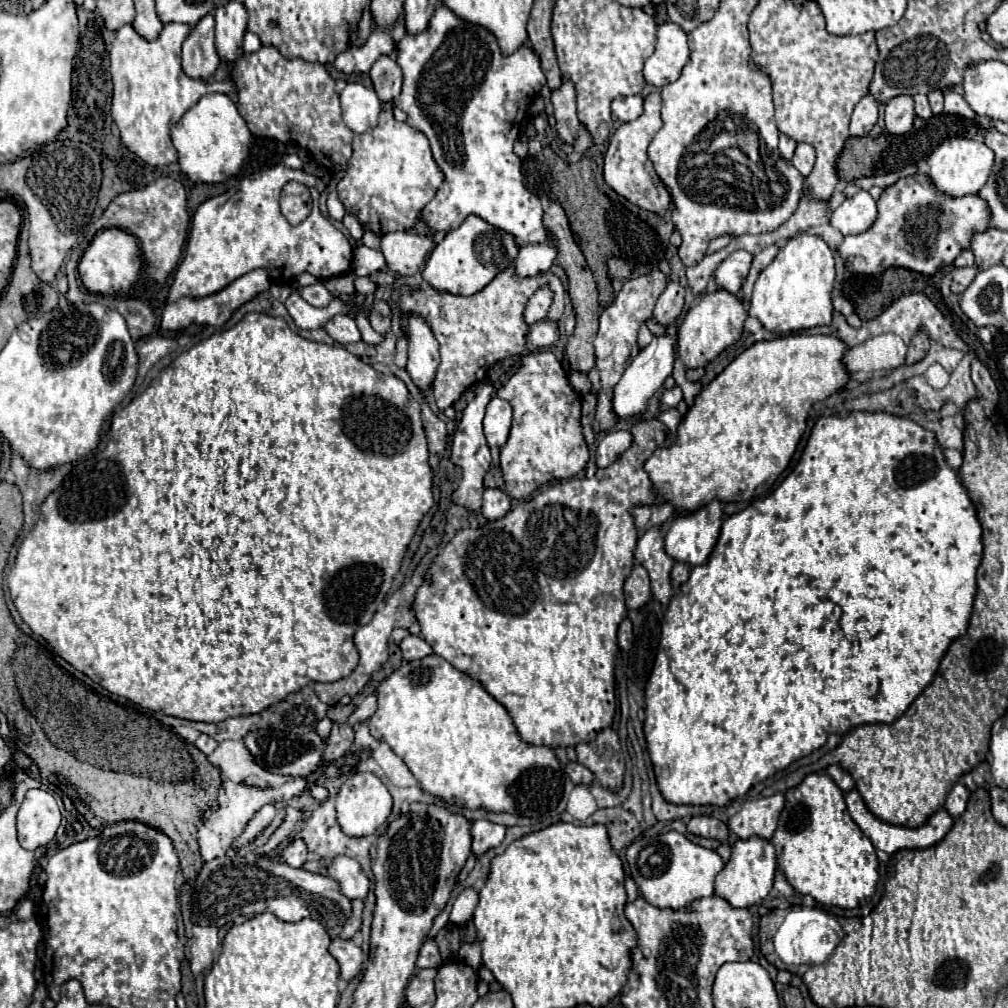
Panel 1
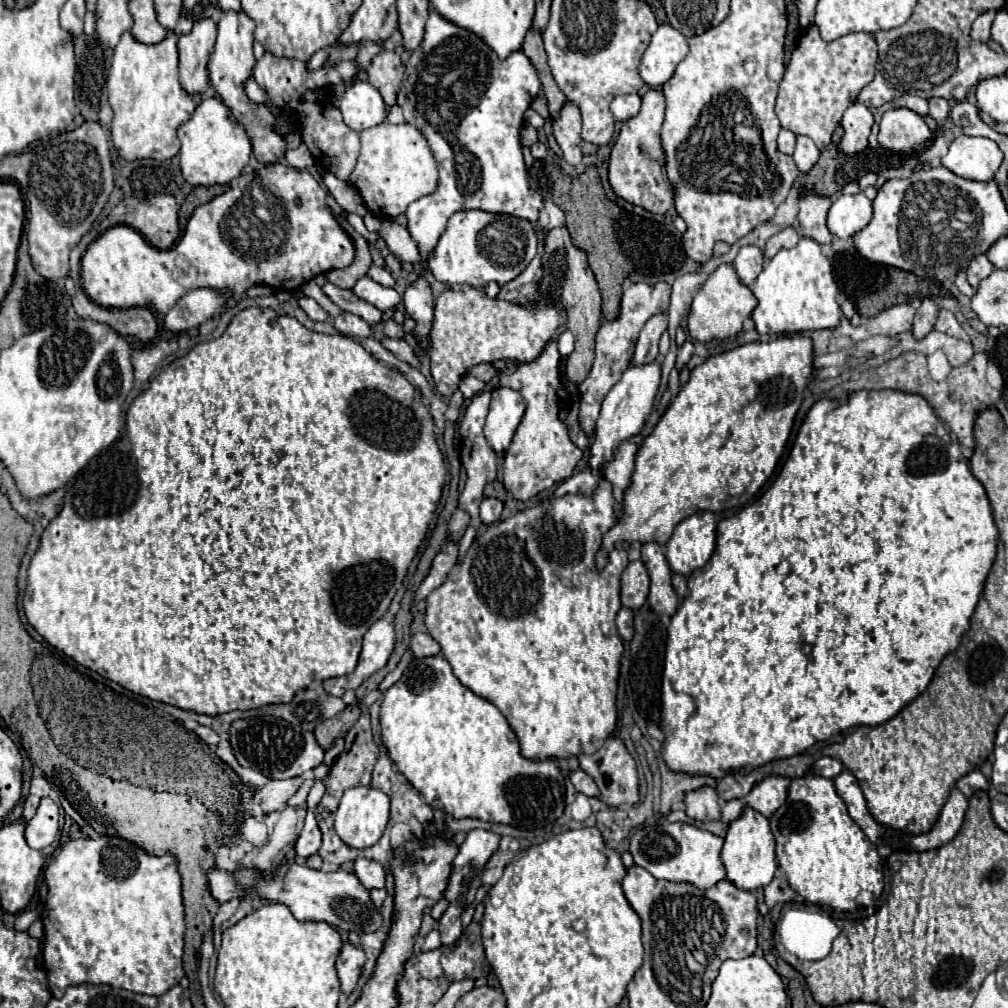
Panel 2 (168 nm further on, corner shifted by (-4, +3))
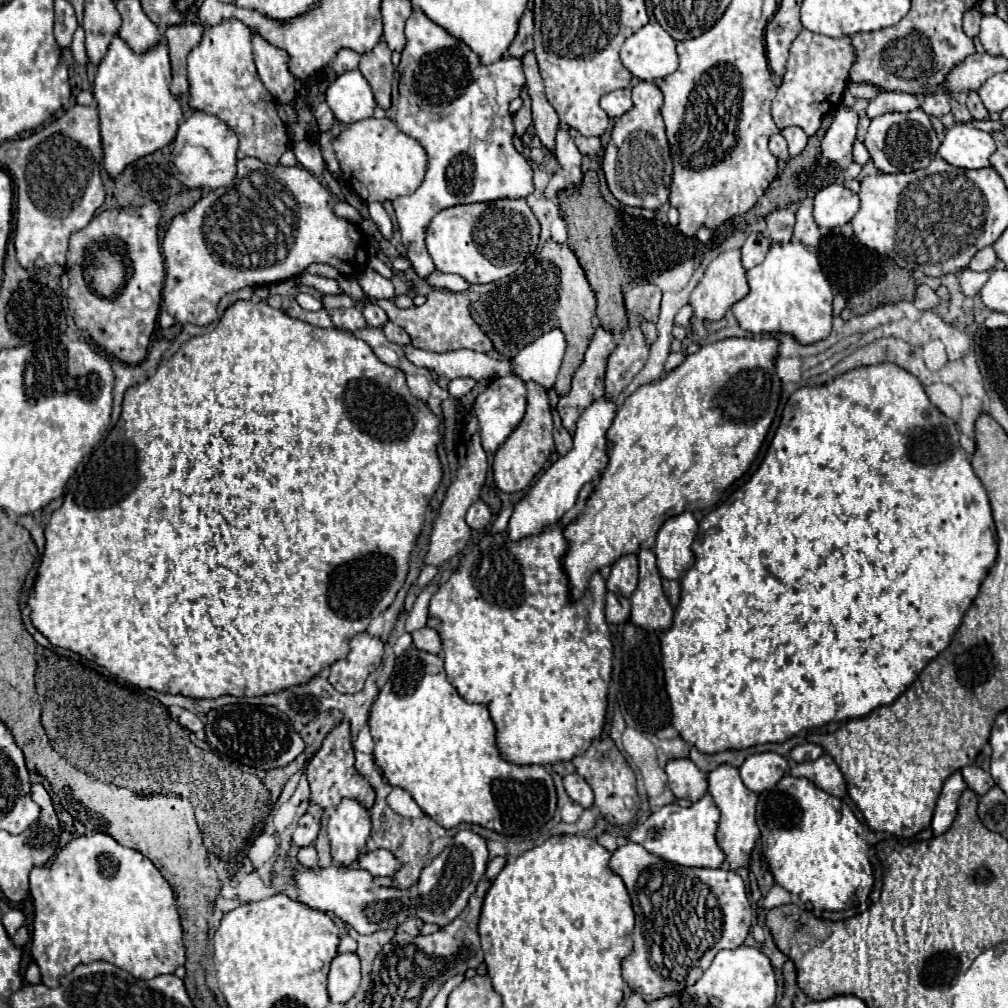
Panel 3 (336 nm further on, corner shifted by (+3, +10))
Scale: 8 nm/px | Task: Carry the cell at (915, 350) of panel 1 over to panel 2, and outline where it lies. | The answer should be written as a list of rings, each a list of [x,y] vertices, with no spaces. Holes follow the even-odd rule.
[[[923,298],[921,306],[915,312],[915,322],[913,322],[913,334],[915,334],[915,338],[923,338],[925,334],[929,334],[933,330],[937,314],[939,314],[937,304],[931,298]]]

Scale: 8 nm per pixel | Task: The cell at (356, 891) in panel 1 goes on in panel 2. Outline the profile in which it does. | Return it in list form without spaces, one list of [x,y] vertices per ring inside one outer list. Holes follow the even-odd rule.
[[[359,858],[355,860],[355,870],[353,870],[361,884],[365,888],[385,888],[385,870],[379,862],[375,860],[367,860],[367,858]]]

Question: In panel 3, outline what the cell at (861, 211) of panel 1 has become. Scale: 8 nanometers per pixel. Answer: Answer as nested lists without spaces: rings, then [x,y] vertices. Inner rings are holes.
[[[834,183],[814,197],[814,219],[822,231],[831,231],[836,227],[846,225],[860,209],[858,195],[848,187]]]

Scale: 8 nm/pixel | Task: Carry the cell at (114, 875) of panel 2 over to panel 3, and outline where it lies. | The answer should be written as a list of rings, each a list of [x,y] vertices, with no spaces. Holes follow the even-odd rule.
[[[106,833],[74,837],[66,847],[56,851],[50,865],[32,869],[30,893],[34,899],[32,957],[40,967],[42,983],[46,987],[56,987],[60,977],[72,973],[76,965],[92,961],[108,961],[132,973],[136,979],[174,973],[176,967],[184,965],[186,951],[172,887],[150,859],[118,845]]]

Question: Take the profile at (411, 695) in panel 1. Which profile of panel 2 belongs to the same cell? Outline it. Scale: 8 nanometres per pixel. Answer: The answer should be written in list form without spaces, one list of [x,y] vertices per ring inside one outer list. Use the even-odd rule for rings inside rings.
[[[431,656],[431,658],[413,658],[411,664],[405,668],[403,676],[399,678],[399,682],[395,682],[383,696],[383,704],[381,704],[381,742],[387,748],[389,758],[395,762],[395,766],[399,768],[399,772],[407,778],[407,782],[423,796],[423,800],[437,808],[443,810],[445,814],[451,814],[453,818],[479,818],[491,824],[509,824],[515,828],[527,828],[527,830],[535,830],[535,828],[543,828],[547,824],[553,824],[565,808],[565,778],[561,774],[561,770],[557,768],[555,760],[545,760],[545,762],[533,762],[527,760],[519,754],[519,742],[517,736],[513,734],[513,730],[509,728],[505,716],[499,712],[497,706],[493,706],[491,702],[487,702],[481,696],[475,696],[469,688],[465,688],[451,672],[449,662],[443,656]]]

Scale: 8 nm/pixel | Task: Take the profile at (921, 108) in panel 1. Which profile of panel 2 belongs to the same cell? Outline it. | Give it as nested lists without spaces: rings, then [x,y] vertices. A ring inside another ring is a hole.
[[[905,94],[901,96],[897,102],[895,102],[895,108],[909,108],[913,112],[917,112],[919,116],[925,116],[929,106],[927,106],[927,100],[925,98],[919,98],[919,96],[911,96],[911,94]]]

